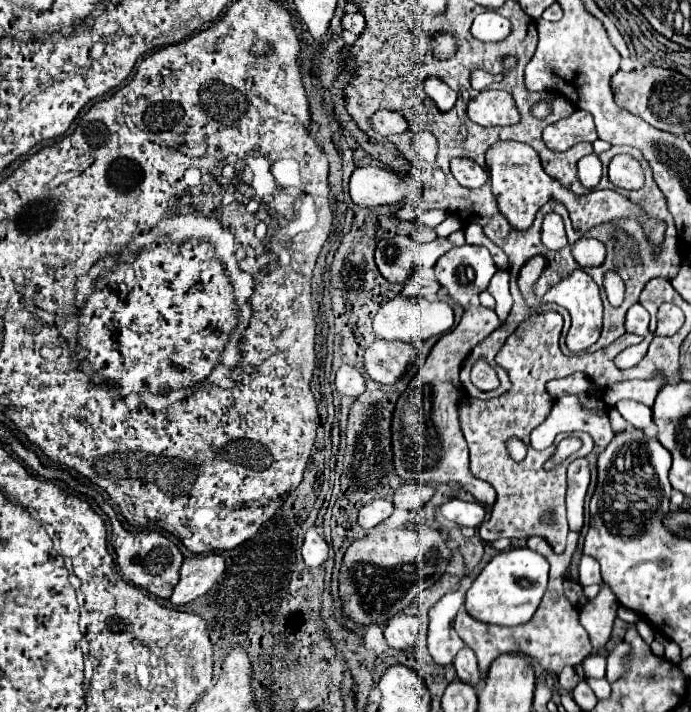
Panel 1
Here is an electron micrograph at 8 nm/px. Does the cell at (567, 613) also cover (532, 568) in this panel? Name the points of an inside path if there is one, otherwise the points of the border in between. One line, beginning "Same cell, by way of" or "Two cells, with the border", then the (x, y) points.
Two cells, with the border (464, 608), (472, 618), (486, 624), (509, 628), (527, 624), (540, 607), (549, 582), (549, 562), (544, 556), (527, 547)

